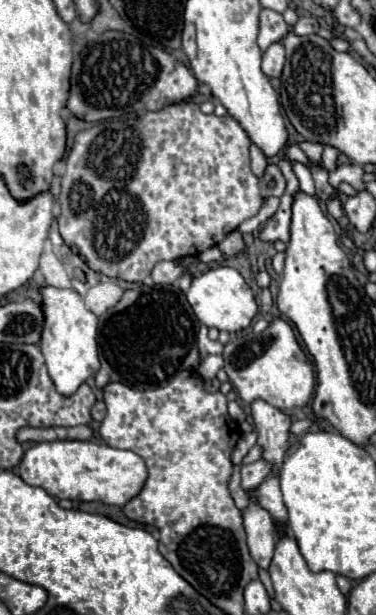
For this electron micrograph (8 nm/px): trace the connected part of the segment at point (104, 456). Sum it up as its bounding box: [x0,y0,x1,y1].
[19,440,147,508]

